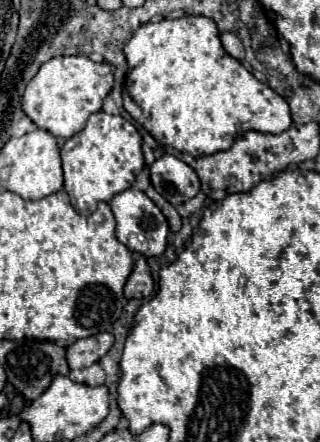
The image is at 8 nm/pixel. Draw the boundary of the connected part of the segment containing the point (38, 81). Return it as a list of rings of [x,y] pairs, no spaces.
[[[86,55],[54,57],[46,61],[26,85],[26,91],[22,95],[22,111],[38,129],[52,133],[54,137],[70,139],[80,129],[84,129],[84,123],[92,113],[100,111],[102,99],[112,89],[112,73],[112,65],[94,63]]]

